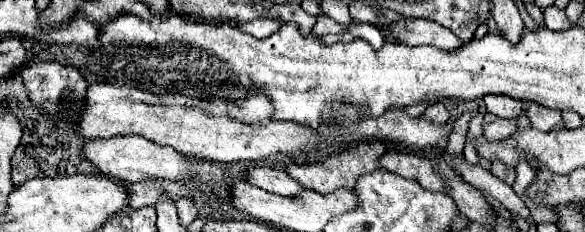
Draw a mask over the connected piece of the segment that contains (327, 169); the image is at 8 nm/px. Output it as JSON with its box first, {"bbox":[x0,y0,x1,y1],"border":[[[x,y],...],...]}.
{"bbox":[286,141,388,195],"border":[[[364,141],[360,145],[354,145],[354,147],[346,149],[346,151],[340,151],[338,155],[332,155],[332,157],[320,161],[320,163],[304,163],[304,165],[290,163],[286,167],[286,171],[288,171],[288,175],[292,179],[300,181],[306,189],[312,189],[312,191],[316,191],[320,195],[326,195],[326,193],[332,193],[332,191],[336,191],[340,187],[350,187],[352,189],[360,175],[368,175],[368,173],[374,173],[374,171],[382,169],[380,167],[380,157],[386,151],[388,151],[388,147],[382,141],[368,141],[368,143]]]}

